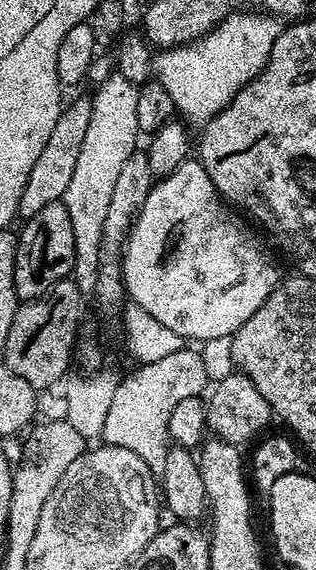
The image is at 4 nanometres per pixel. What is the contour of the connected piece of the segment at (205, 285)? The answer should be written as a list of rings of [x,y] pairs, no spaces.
[[[188,159],[180,163],[176,171],[151,185],[148,199],[144,199],[134,219],[134,228],[126,236],[122,250],[125,296],[187,342],[203,343],[220,336],[233,337],[236,330],[260,311],[270,292],[280,284],[273,259],[262,250],[261,243],[245,223],[216,191],[201,161]]]

